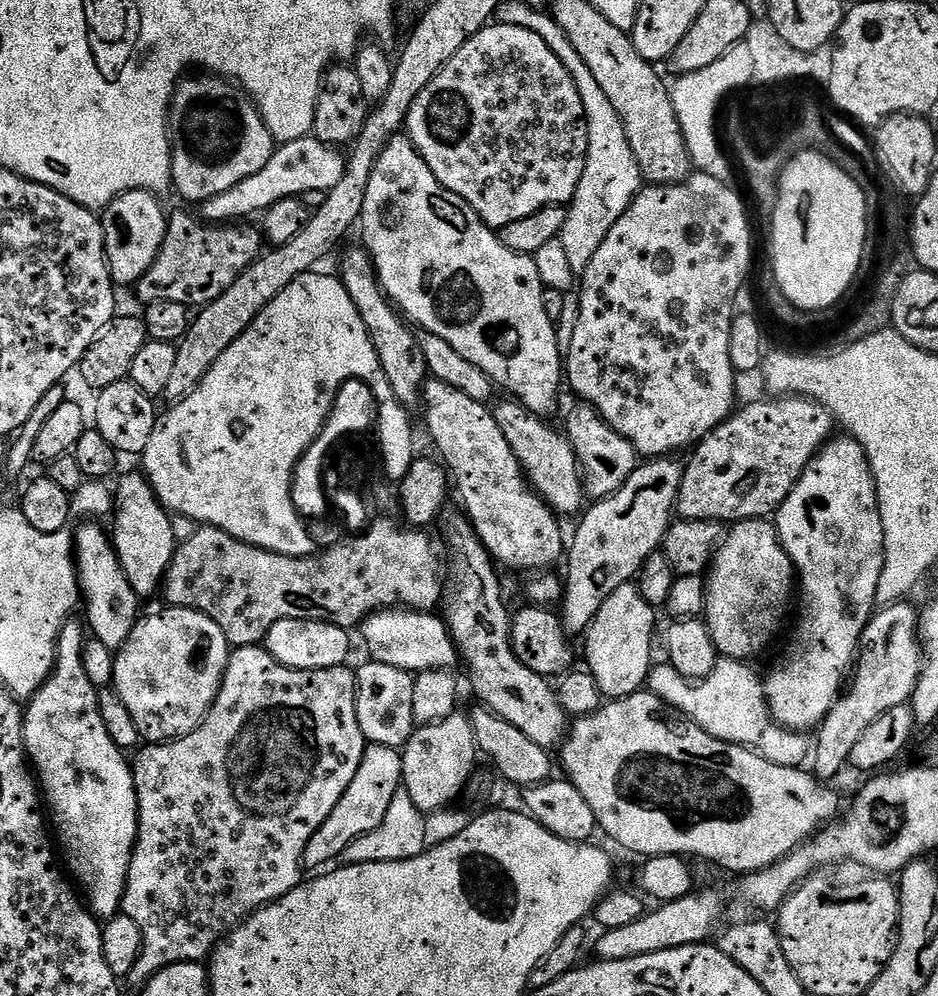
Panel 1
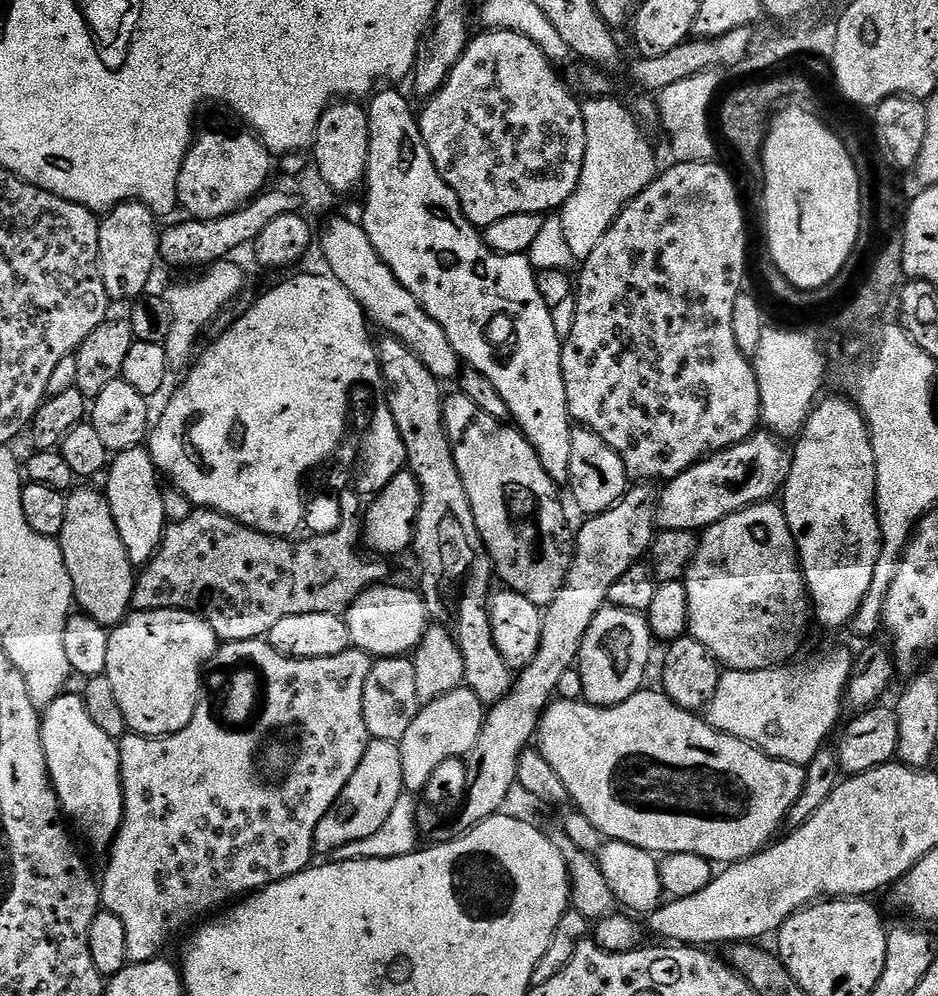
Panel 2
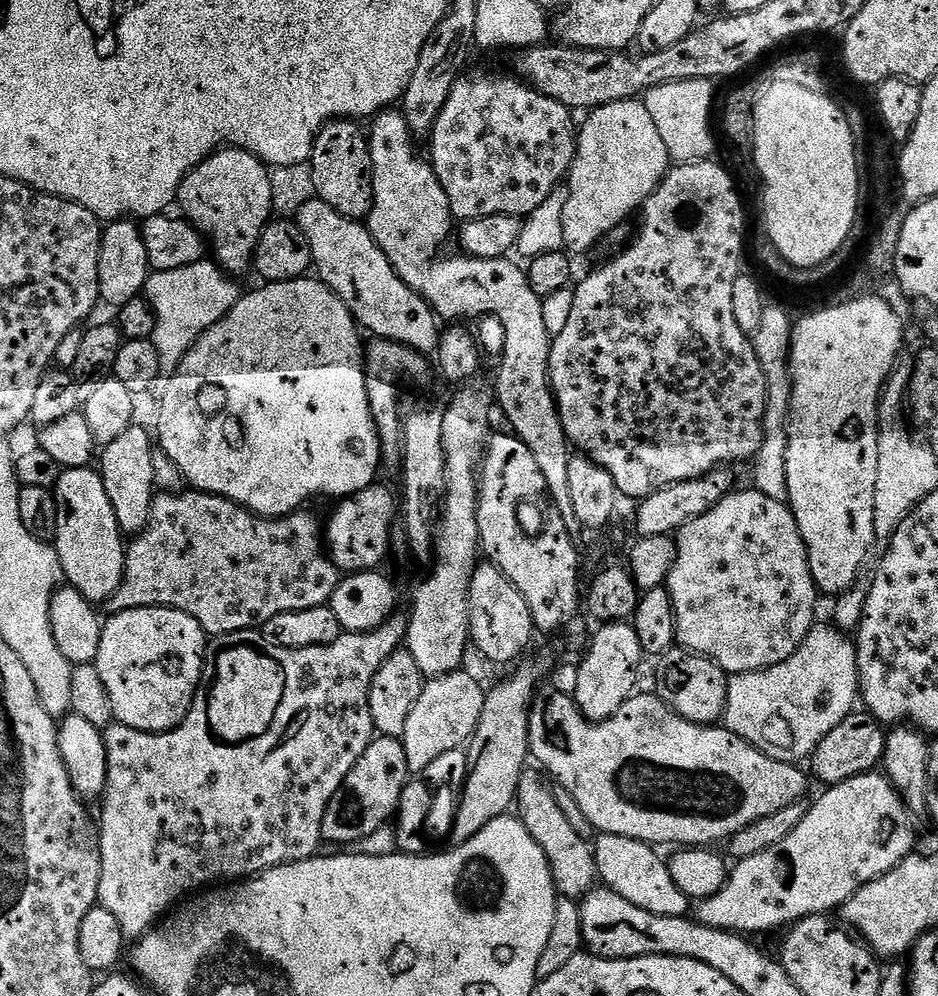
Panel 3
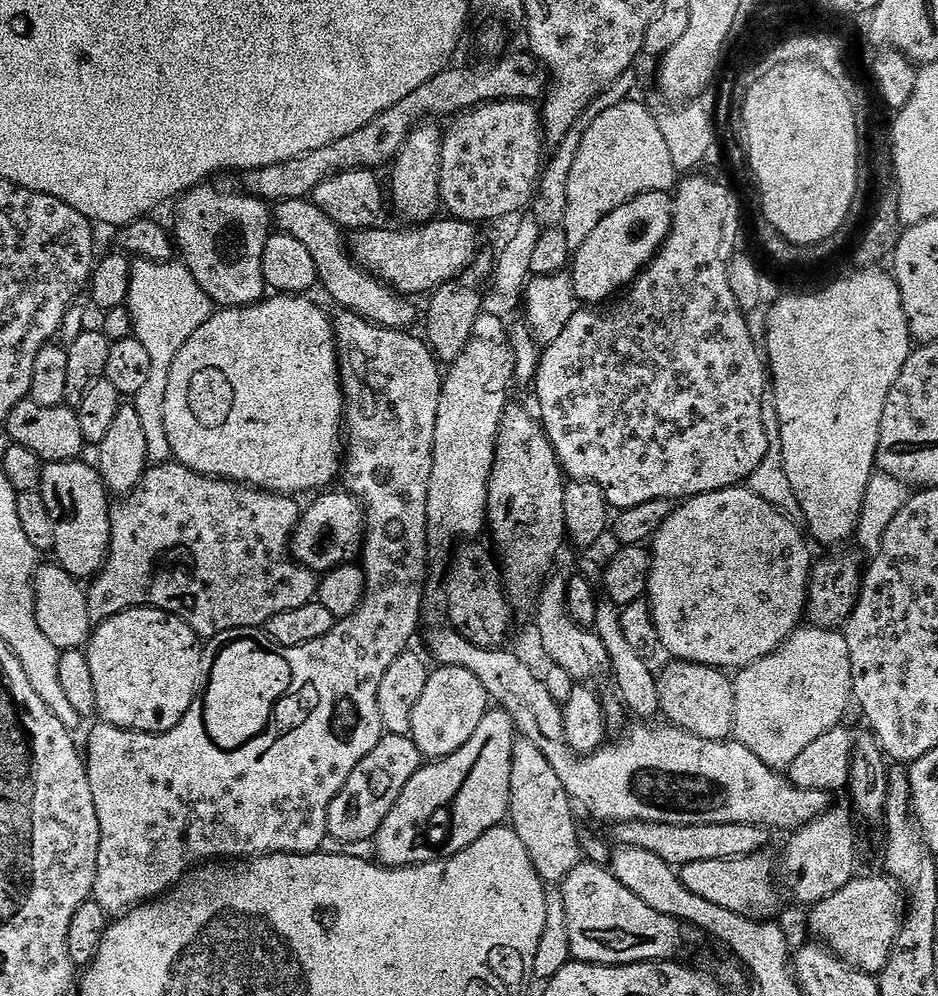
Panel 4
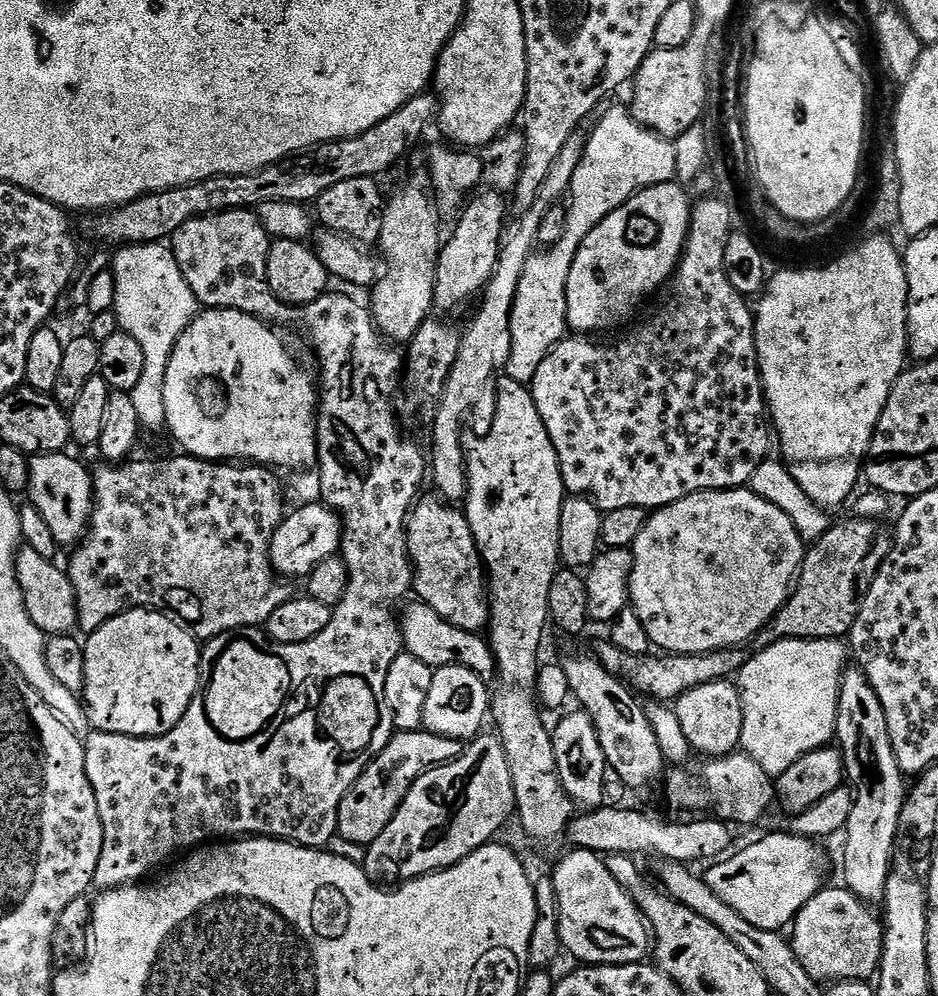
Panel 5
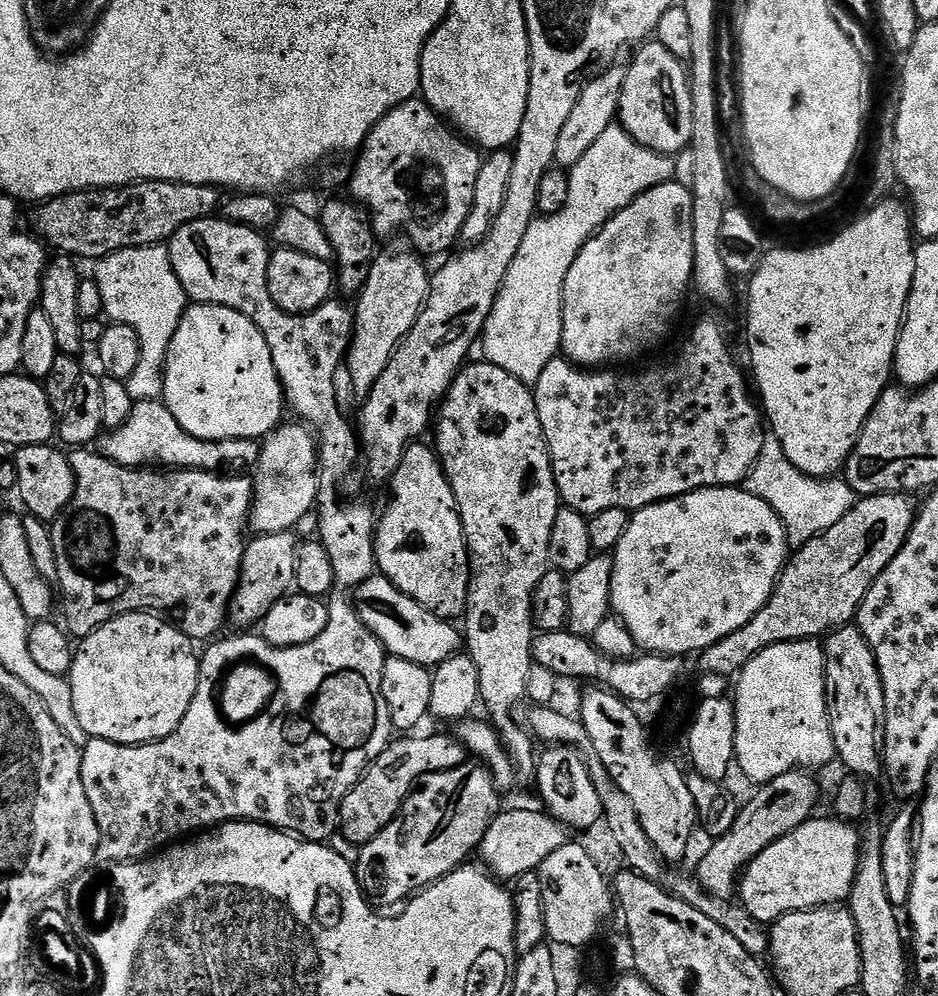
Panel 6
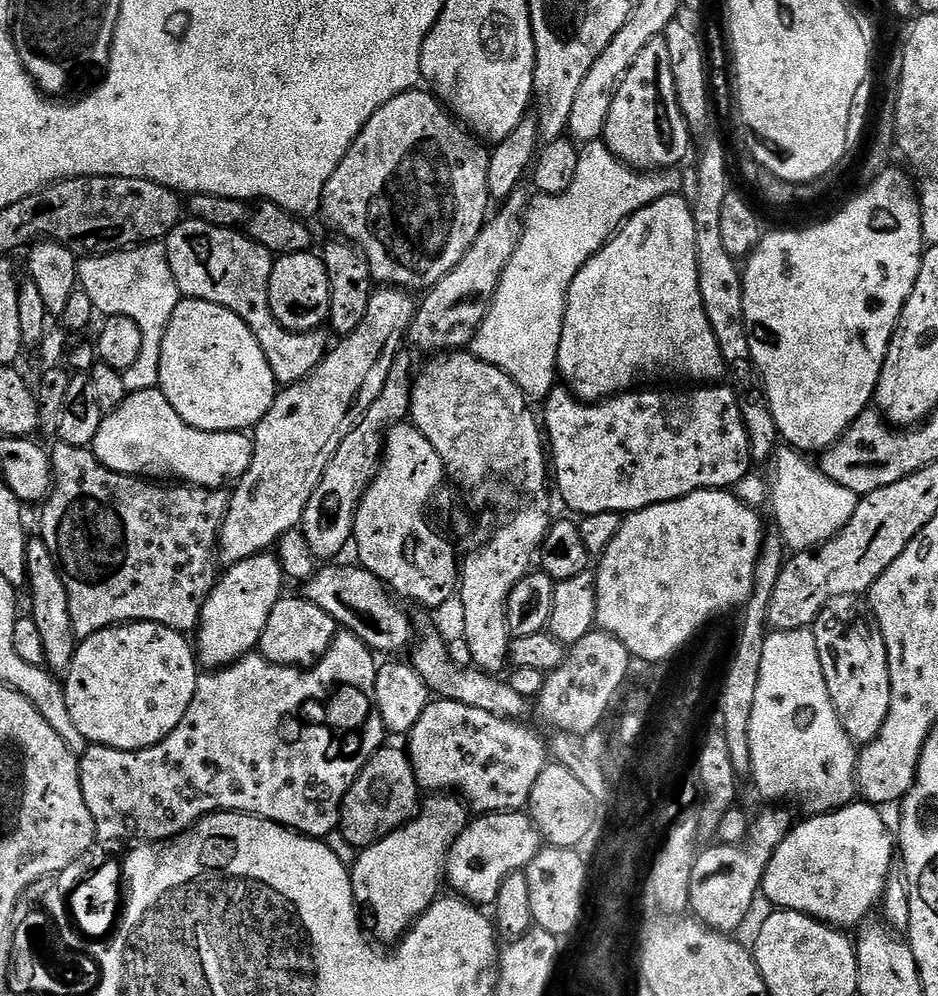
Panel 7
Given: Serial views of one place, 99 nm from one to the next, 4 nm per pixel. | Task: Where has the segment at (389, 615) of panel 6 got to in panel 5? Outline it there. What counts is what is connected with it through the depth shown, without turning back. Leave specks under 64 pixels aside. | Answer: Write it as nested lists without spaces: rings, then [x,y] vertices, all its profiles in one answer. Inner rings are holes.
[[[415,602],[402,612],[402,631],[404,634],[404,648],[414,654],[426,666],[432,669],[446,666],[462,666],[474,674],[478,674],[486,682],[497,675],[496,659],[492,656],[492,647],[481,633],[467,632],[458,626],[450,626],[446,618],[434,614],[430,606],[423,602]]]

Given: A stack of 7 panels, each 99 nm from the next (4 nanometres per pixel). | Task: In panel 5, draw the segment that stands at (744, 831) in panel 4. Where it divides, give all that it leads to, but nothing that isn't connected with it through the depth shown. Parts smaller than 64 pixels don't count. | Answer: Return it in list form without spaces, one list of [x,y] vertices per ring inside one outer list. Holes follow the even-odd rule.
[[[601,806],[581,811],[569,822],[566,840],[572,843],[569,845],[573,849],[626,856],[637,854],[636,852],[653,852],[651,855],[661,860],[673,860],[679,864],[692,866],[695,865],[695,860],[715,861],[733,847],[731,846],[733,829],[722,820],[692,818],[689,819],[692,820],[689,824],[667,824],[664,820],[647,816],[644,812],[635,812],[632,808],[608,807]]]

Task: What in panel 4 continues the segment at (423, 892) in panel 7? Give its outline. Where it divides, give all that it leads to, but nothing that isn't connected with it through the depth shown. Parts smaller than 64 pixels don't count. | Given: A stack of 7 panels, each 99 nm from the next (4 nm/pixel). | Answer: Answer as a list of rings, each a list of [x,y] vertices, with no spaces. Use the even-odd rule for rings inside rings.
[[[496,706],[478,722],[478,730],[474,730],[474,738],[466,746],[442,760],[421,766],[414,778],[406,782],[406,790],[398,794],[394,810],[390,810],[374,838],[376,860],[385,868],[413,868],[445,860],[478,842],[482,834],[501,827],[509,819],[512,806],[510,766],[517,739],[511,714]],[[440,812],[445,812],[442,820],[448,836],[424,836]]]

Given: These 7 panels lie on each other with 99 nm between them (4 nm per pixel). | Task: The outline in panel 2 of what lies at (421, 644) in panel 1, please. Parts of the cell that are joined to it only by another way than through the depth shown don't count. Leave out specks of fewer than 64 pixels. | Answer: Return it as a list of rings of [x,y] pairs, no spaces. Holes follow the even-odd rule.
[[[393,582],[375,584],[367,588],[359,598],[343,613],[346,626],[350,630],[352,647],[361,648],[373,658],[386,656],[407,657],[415,653],[430,627],[430,613],[423,595],[419,591],[399,588]]]

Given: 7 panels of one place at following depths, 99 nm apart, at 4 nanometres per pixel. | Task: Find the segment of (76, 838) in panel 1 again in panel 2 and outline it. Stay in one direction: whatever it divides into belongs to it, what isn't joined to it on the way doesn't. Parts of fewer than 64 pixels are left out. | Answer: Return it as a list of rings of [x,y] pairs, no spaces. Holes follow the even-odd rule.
[[[65,694],[50,702],[40,717],[40,733],[46,766],[63,815],[92,839],[101,854],[107,853],[124,817],[119,743],[112,740],[110,734],[98,730],[80,694]]]

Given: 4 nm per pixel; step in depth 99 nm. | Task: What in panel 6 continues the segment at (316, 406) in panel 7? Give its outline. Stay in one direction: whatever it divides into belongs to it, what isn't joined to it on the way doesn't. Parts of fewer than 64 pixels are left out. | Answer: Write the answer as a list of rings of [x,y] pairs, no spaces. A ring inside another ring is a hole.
[[[407,251],[377,255],[372,261],[370,278],[366,278],[366,286],[354,304],[352,347],[348,350],[346,368],[352,371],[354,379],[365,380],[368,386],[380,377],[382,370],[386,370],[390,358],[415,326],[428,300],[430,268],[415,251]],[[281,423],[274,432],[269,432],[260,449],[260,467],[254,473],[254,503],[250,528],[253,533],[292,532],[295,524],[317,507],[320,499],[320,454],[315,435],[303,423]]]

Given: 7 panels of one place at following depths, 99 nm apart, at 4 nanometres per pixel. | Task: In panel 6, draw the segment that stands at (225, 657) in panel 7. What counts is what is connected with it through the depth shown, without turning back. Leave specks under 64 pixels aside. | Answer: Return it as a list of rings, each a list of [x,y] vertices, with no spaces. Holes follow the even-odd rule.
[[[266,532],[257,535],[244,549],[244,565],[240,571],[240,581],[236,587],[236,593],[232,596],[232,607],[230,609],[231,623],[236,623],[240,630],[248,630],[251,626],[259,625],[270,606],[293,591],[296,583],[296,554],[298,551],[298,540],[295,540],[292,532]]]

